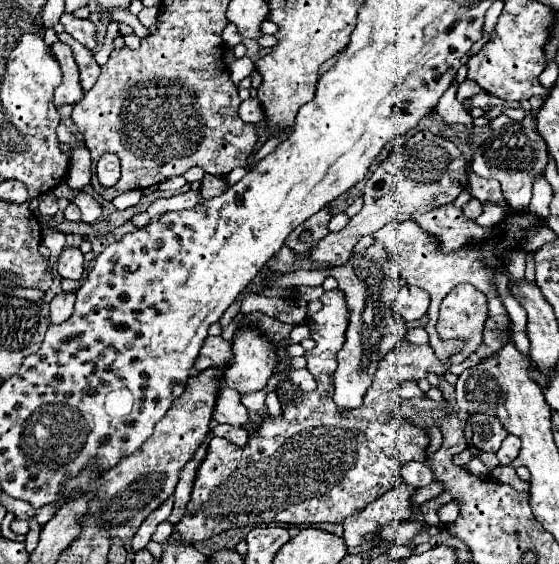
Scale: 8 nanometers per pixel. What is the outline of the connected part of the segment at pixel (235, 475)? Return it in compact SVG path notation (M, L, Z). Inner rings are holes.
M342 290L324 292L320 302L324 304L322 310L310 320L316 348L306 352L306 368L314 374L318 388L304 392L302 402L292 406L284 404L286 398L282 398L282 416L266 416L258 432L250 436L246 448L234 448L226 438L210 440L206 456L196 470L186 514L174 524L182 544L192 546L232 526L342 522L346 516L358 514L384 492L398 486L398 482L402 482L400 468L406 462L424 462L428 434L414 428L414 424L406 424L406 420L394 420L390 408L402 402L396 394L400 382L416 382L424 378L426 372L444 374L448 366L440 364L430 346L416 346L402 340L380 362L374 382L364 396L364 404L354 412L338 412L332 402L332 374L350 312Z

